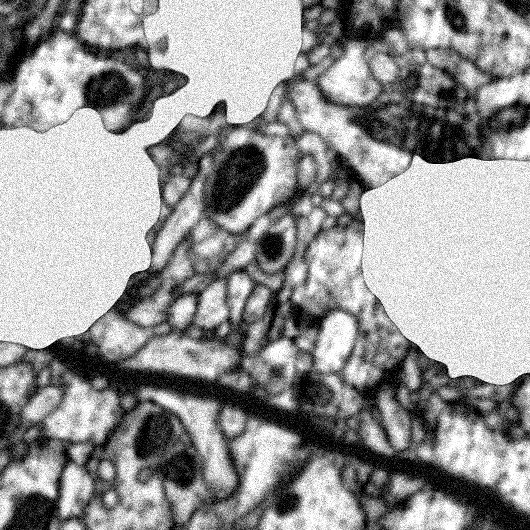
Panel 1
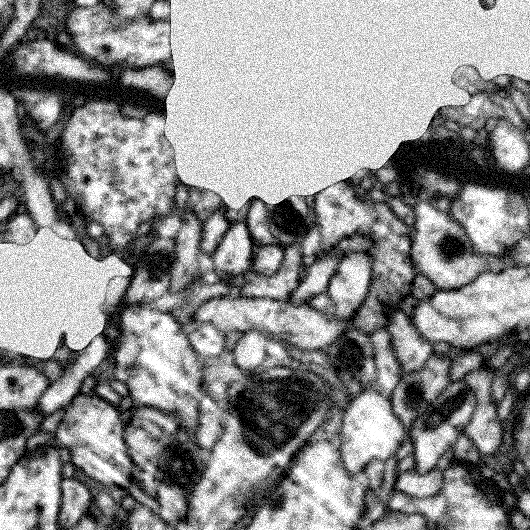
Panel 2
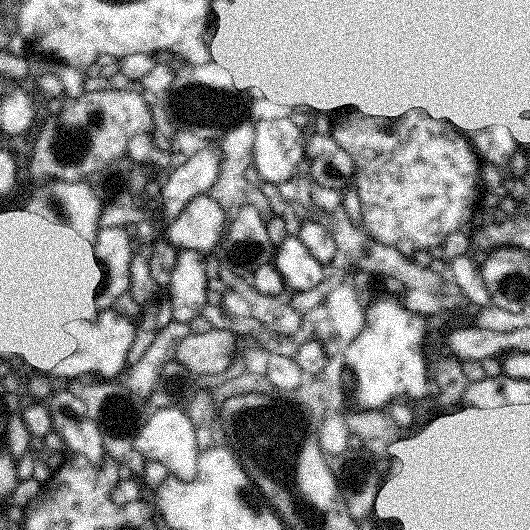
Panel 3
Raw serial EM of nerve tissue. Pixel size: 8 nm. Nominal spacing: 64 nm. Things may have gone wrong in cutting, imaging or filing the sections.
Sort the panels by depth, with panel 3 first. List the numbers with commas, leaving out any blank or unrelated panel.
3, 2, 1

